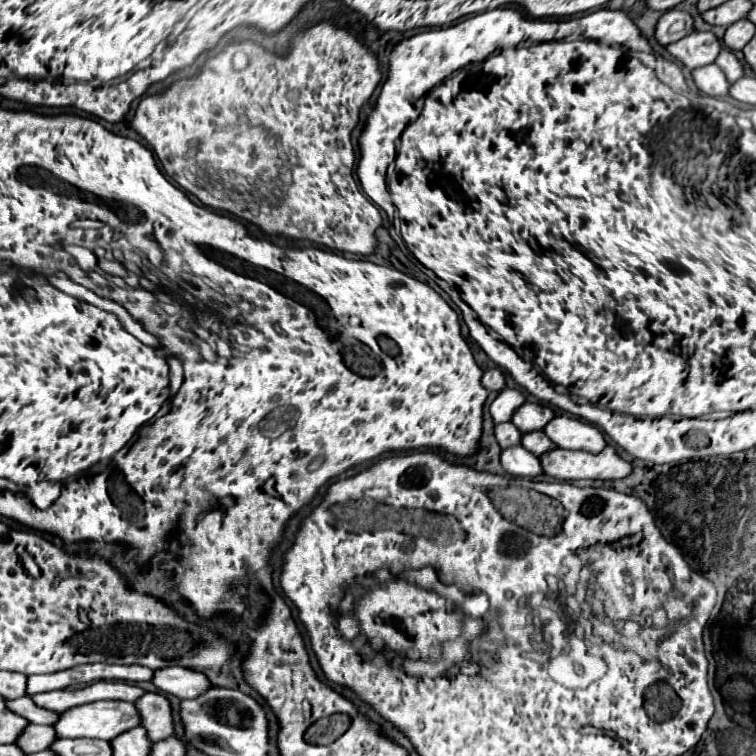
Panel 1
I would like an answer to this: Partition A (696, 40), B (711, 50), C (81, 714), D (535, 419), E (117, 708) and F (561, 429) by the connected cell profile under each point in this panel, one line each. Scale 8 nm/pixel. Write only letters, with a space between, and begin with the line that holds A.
A B
C E
D
F

